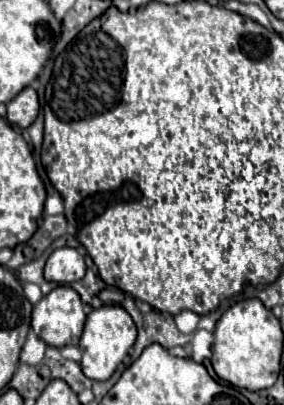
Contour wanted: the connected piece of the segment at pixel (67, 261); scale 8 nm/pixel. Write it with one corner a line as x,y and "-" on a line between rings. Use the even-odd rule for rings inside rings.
73,247
55,249
45,263
45,279
53,283
69,285
73,281
83,279
83,275
85,275
85,259

